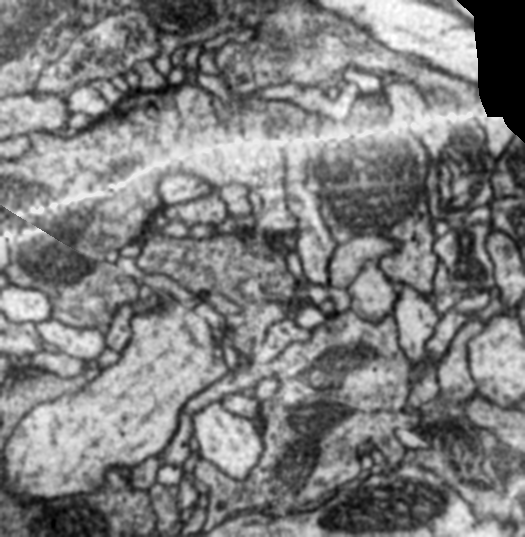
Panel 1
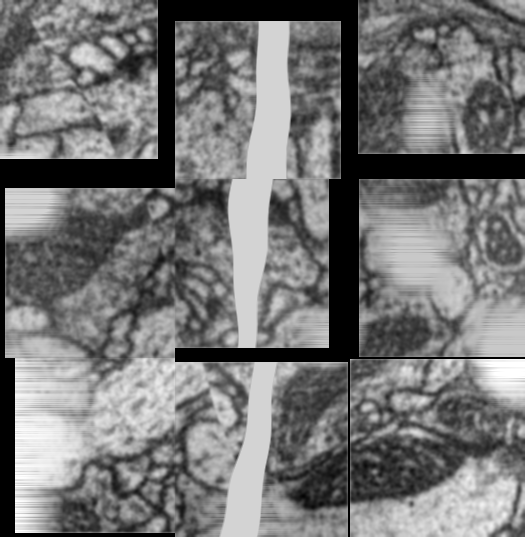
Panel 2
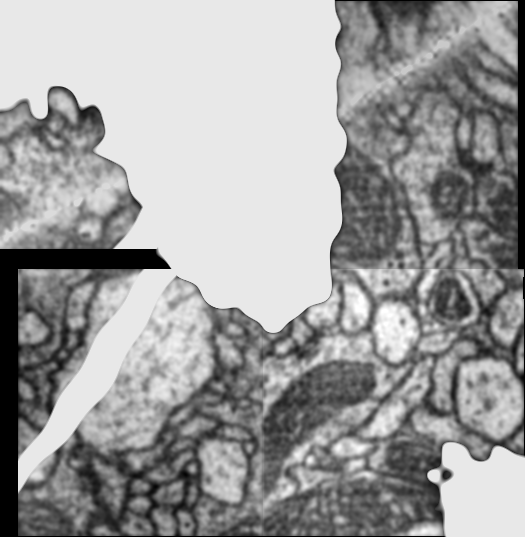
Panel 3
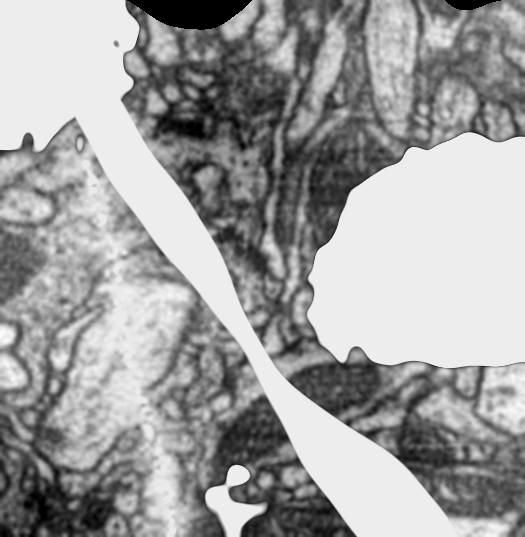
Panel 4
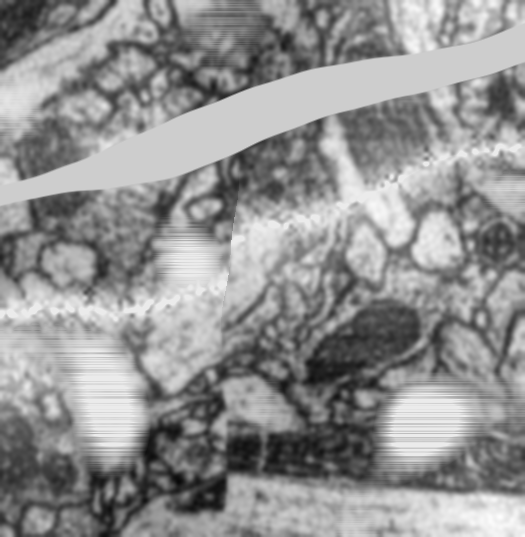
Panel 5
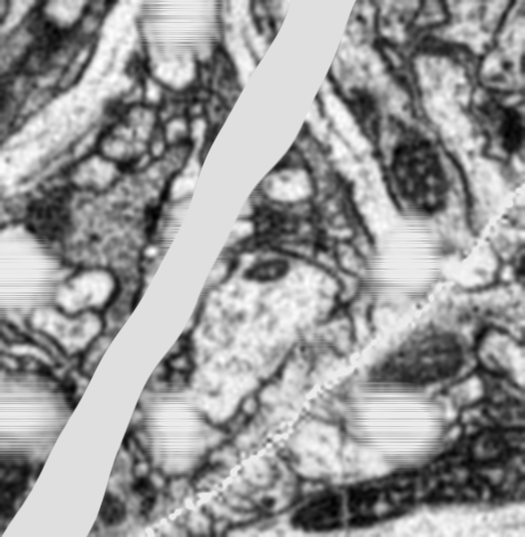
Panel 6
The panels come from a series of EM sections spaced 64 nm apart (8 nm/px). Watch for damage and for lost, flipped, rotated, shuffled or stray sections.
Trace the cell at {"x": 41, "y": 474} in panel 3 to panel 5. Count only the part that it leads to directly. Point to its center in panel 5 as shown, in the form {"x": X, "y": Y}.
{"x": 52, "y": 408}

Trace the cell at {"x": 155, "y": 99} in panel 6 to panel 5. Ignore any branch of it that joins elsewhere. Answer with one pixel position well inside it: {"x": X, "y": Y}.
{"x": 159, "y": 9}

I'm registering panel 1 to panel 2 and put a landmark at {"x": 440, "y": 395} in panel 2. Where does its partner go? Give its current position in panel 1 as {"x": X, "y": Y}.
{"x": 414, "y": 413}

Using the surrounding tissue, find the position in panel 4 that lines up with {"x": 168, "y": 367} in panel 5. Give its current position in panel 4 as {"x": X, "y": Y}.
{"x": 94, "y": 426}

